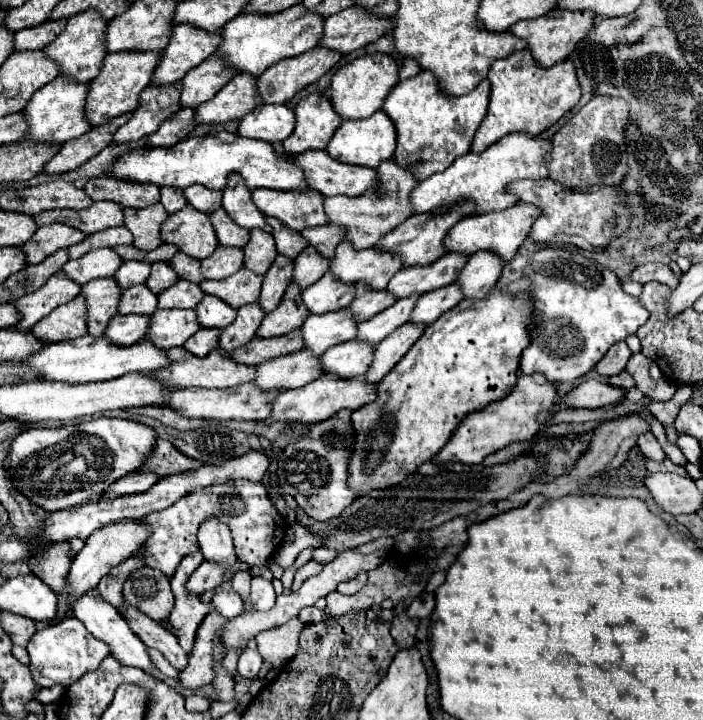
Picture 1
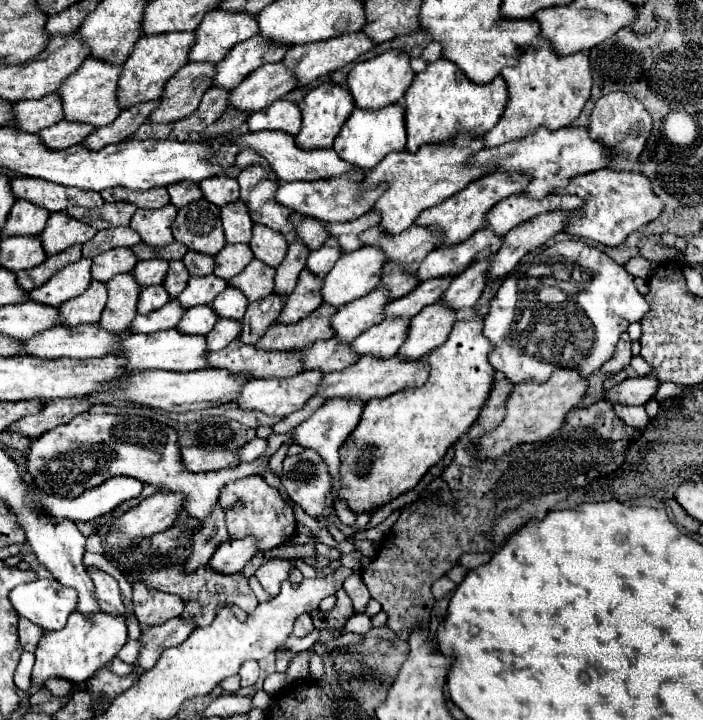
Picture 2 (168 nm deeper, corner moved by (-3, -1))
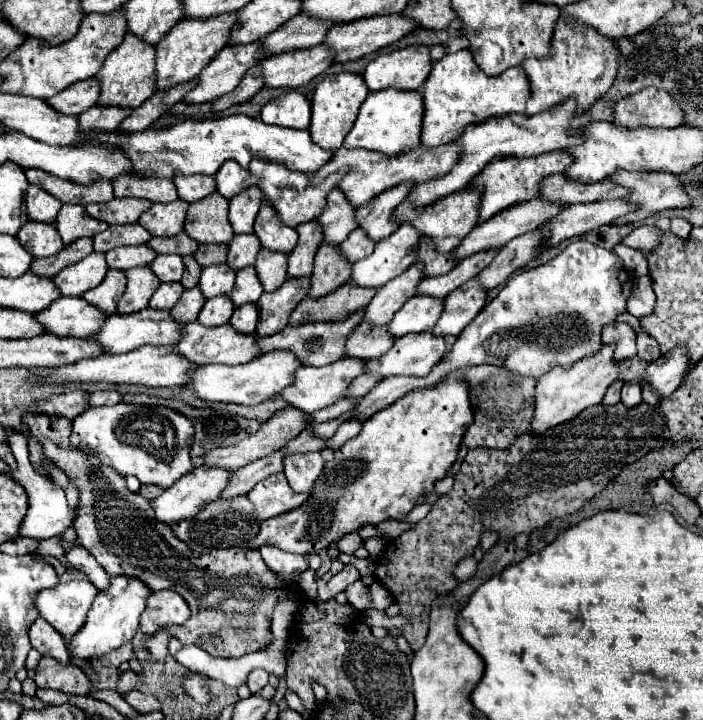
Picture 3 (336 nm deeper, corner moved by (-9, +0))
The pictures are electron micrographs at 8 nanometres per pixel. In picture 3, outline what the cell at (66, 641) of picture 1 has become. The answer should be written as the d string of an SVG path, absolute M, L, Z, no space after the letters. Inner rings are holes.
M114 577L108 591L98 593L92 609L88 611L86 623L68 639L68 651L72 657L90 661L92 657L104 657L110 651L118 649L120 645L132 641L134 633L138 631L138 619L146 607L146 597L150 595L150 589L140 583L134 577Z

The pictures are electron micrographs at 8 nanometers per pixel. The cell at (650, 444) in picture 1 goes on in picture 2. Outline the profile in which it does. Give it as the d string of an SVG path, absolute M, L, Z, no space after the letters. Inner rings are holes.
M614 404L614 410L616 414L628 424L628 426L634 426L634 428L646 428L648 424L648 414L644 410L644 406L628 406L628 404Z

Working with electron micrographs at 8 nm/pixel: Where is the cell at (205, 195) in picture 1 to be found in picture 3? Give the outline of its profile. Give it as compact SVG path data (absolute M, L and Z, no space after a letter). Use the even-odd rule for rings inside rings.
M226 161L218 169L214 179L216 179L216 191L226 199L232 199L234 195L238 195L238 191L244 191L256 183L256 179L234 161Z

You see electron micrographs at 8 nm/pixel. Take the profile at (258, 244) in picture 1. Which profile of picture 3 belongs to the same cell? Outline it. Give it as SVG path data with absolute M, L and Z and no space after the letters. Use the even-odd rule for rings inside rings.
M262 203L256 223L254 223L254 233L258 235L262 247L278 253L290 253L296 247L298 233L286 225L282 225L270 207L270 203Z

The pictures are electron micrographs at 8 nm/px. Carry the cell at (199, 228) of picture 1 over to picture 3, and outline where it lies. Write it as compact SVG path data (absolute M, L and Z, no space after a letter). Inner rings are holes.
M212 193L198 203L190 203L188 217L184 223L186 235L198 243L224 243L232 239L232 227L228 221L228 201Z

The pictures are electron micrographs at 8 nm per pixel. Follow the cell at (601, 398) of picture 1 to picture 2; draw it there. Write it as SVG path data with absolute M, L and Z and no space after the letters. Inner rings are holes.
M654 374L638 376L638 378L626 378L624 382L610 388L604 398L608 398L612 404L624 402L624 404L646 404L654 398L656 390L660 386L660 380Z

